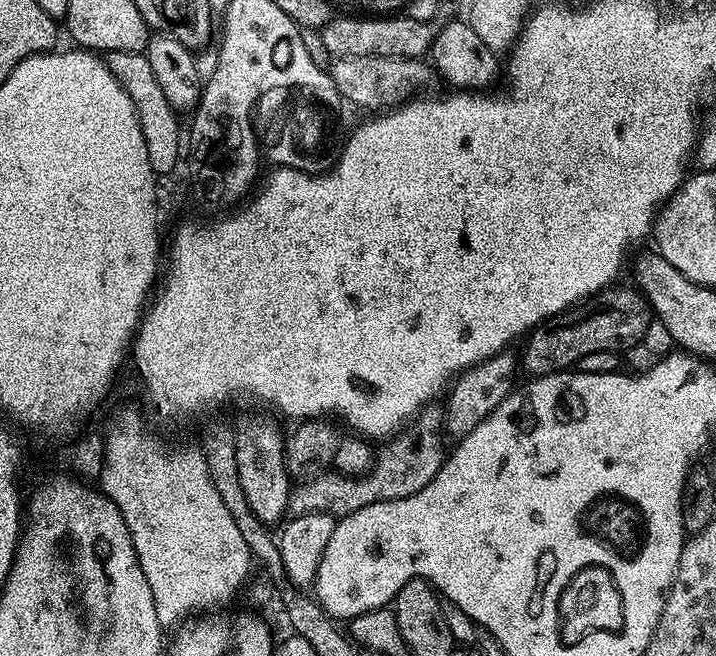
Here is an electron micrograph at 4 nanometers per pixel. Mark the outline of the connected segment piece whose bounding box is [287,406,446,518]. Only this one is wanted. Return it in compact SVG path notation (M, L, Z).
M436 406L425 408L415 417L415 424L416 432L412 426L405 427L379 445L380 450L378 448L375 453L371 469L365 476L344 476L337 470L324 470L321 471L324 472L321 476L316 476L305 484L297 483L291 489L287 515L294 517L307 512L329 512L331 516L339 518L374 502L410 498L410 494L418 494L418 490L425 488L444 465L446 436L442 431L442 412Z

